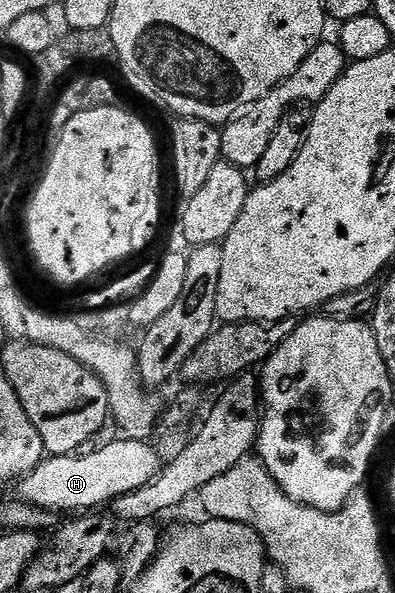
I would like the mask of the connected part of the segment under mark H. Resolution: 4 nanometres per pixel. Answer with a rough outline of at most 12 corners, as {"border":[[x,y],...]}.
{"border":[[147,441],[45,457],[19,479],[44,510],[92,512],[150,484]]}

